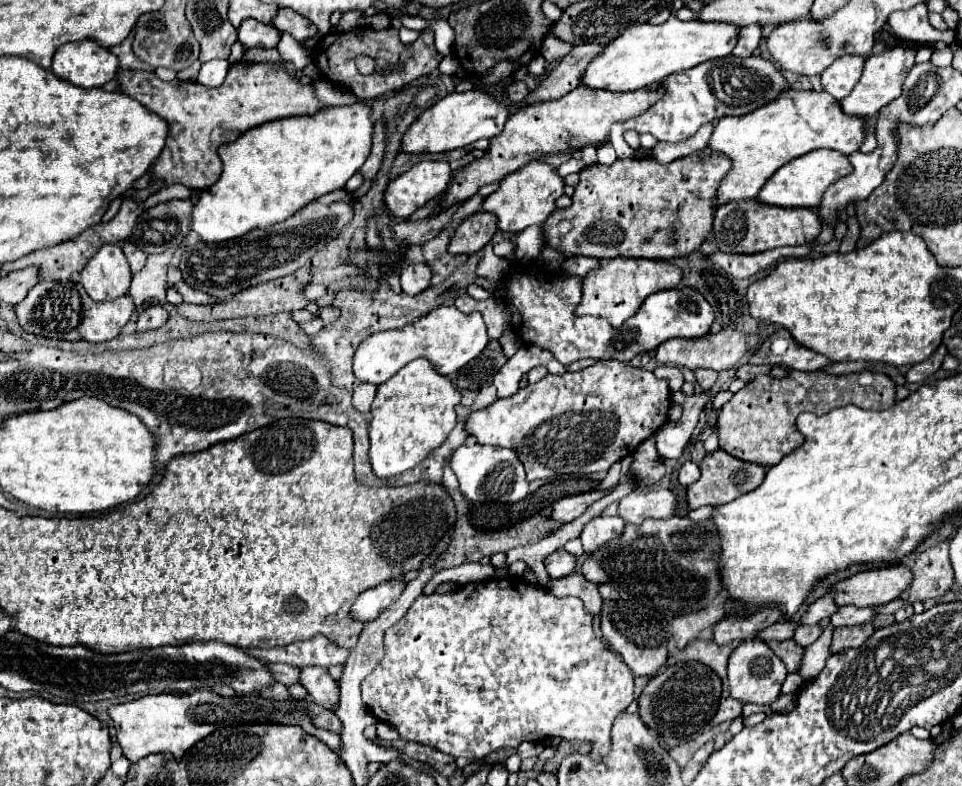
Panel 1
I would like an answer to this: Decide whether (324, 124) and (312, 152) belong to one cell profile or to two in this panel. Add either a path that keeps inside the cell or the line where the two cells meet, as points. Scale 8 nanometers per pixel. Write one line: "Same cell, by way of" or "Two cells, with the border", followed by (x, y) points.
Same cell, by way of (317, 138)

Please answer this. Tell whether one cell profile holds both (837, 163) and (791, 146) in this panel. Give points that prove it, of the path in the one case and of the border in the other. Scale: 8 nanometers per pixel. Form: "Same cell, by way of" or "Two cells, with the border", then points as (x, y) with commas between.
Two cells, with the border (786, 165), (789, 162), (796, 161), (797, 158), (805, 154), (813, 153), (815, 150), (820, 149), (836, 150), (849, 157)

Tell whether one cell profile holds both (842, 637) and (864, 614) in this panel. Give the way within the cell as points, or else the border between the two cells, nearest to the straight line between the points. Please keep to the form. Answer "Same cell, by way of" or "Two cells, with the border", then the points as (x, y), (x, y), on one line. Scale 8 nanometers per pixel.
Two cells, with the border (831, 631), (835, 631), (837, 628), (840, 627), (856, 626), (860, 623), (873, 621)

